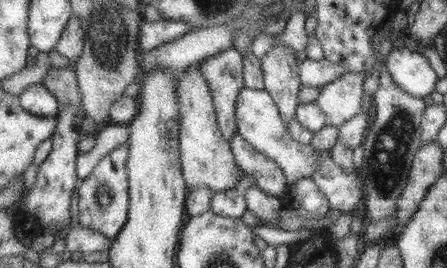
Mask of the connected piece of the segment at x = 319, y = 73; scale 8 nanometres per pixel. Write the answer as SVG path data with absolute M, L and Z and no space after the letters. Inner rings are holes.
M301 56L299 60L299 78L303 85L321 89L347 72L347 67L336 65L325 58L313 60Z

